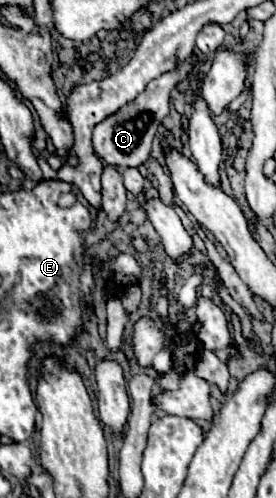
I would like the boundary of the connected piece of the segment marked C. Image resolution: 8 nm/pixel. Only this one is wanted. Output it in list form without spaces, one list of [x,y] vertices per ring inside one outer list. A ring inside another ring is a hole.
[[[191,54],[189,58],[179,62],[171,72],[163,72],[159,78],[151,80],[147,84],[147,88],[135,100],[131,100],[129,104],[119,108],[113,116],[107,116],[103,122],[99,122],[93,130],[93,148],[95,148],[97,156],[101,160],[105,160],[109,166],[117,168],[117,170],[119,168],[129,168],[129,166],[139,168],[149,158],[153,138],[157,136],[161,122],[169,114],[169,94],[171,94],[171,90],[177,88],[179,82],[187,80],[187,76],[195,68],[195,64],[197,64],[197,56]]]

